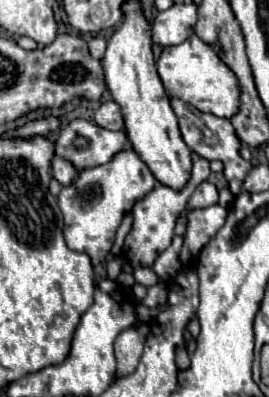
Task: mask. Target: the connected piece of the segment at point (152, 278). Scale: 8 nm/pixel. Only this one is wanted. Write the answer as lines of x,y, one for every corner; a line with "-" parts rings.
135,268
133,278
135,278
137,284
143,284
143,286
153,286
153,284
159,282
157,274
151,268

